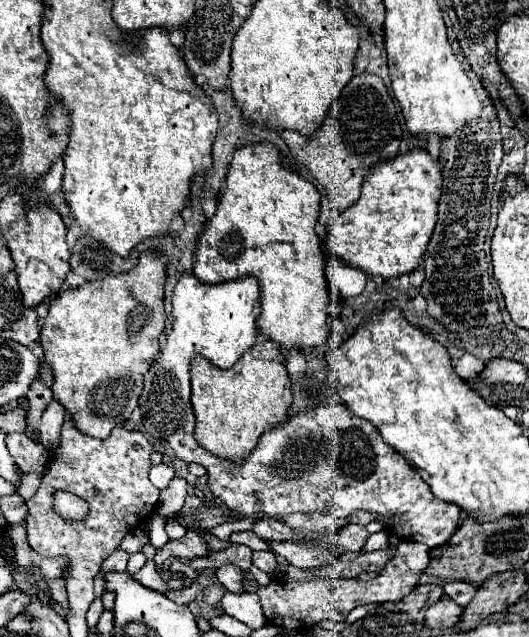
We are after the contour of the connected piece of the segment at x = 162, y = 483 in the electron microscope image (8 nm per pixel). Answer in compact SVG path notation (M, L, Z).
M157 465L157 467L151 467L151 473L149 473L149 479L151 479L151 483L157 487L157 489L167 489L169 487L169 483L171 483L171 479L175 477L175 471L173 471L173 467L169 467L169 465Z

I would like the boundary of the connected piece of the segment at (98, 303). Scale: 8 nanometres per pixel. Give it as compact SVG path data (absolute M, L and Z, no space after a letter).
M147 251L139 257L139 263L131 273L107 275L105 279L85 283L79 289L63 291L51 301L49 315L41 325L39 343L43 347L43 359L53 371L53 397L65 407L77 431L107 439L113 427L125 423L125 415L133 413L137 407L137 399L143 391L143 375L159 355L157 337L165 329L165 265L167 259L163 255Z

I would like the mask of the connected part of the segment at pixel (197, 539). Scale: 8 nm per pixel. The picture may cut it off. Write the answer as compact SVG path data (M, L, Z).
M189 529L183 539L169 541L163 549L159 549L157 555L155 555L155 563L163 565L169 558L176 557L193 561L193 559L205 557L205 555L209 555L209 547L203 539L203 533L197 531L197 529Z

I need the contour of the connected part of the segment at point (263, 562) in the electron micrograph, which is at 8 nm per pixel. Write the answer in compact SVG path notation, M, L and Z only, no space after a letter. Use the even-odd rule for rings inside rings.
M255 551L253 553L253 565L257 565L261 571L271 573L277 567L277 561L271 553L263 553L263 551Z

